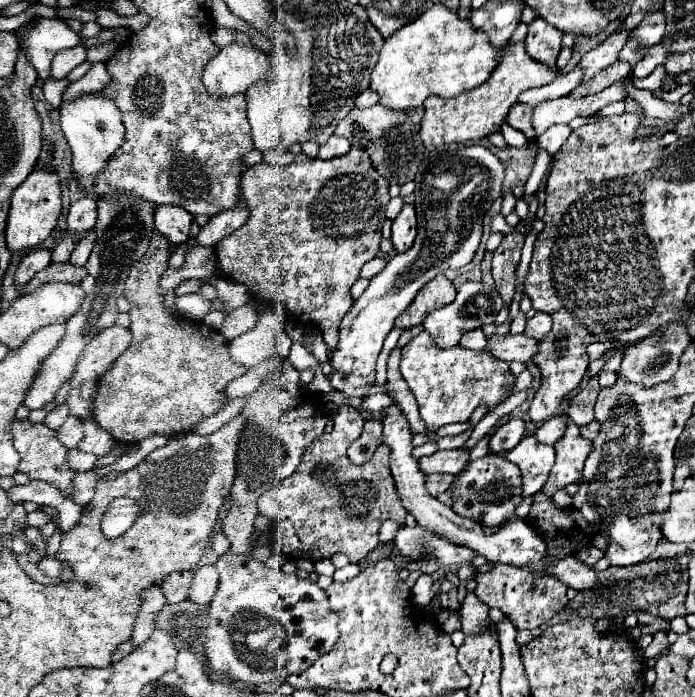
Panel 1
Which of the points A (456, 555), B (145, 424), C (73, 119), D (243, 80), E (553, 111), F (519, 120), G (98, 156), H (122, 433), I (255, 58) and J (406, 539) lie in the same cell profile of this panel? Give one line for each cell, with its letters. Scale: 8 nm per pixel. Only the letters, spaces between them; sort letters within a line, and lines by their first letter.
A J
B H
C G
D I
E
F

